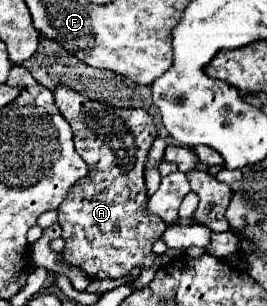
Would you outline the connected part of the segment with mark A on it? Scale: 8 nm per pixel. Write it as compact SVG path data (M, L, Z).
M66 85L54 89L54 99L60 115L64 115L72 127L76 151L90 169L58 207L64 261L82 269L90 279L120 279L128 275L132 267L148 269L158 257L152 253L152 245L166 229L166 223L158 215L144 211L148 205L144 163L158 135L152 115L144 109L118 109L86 99L86 95Z

